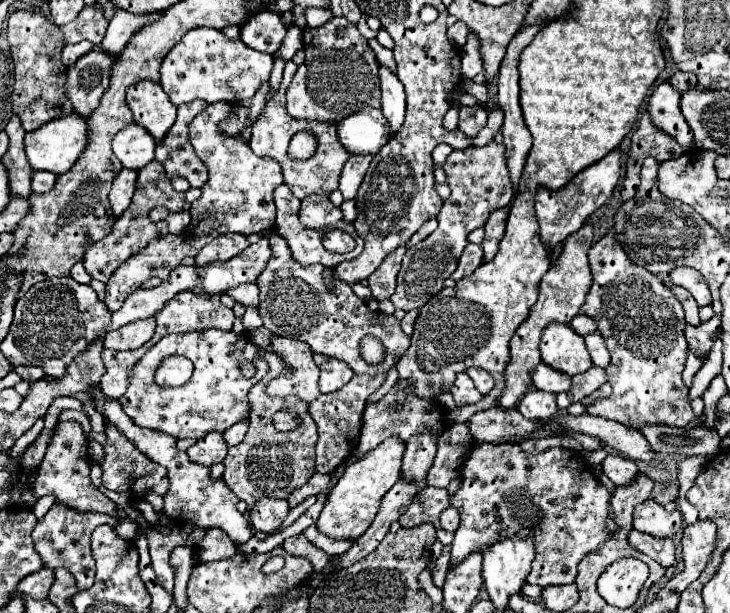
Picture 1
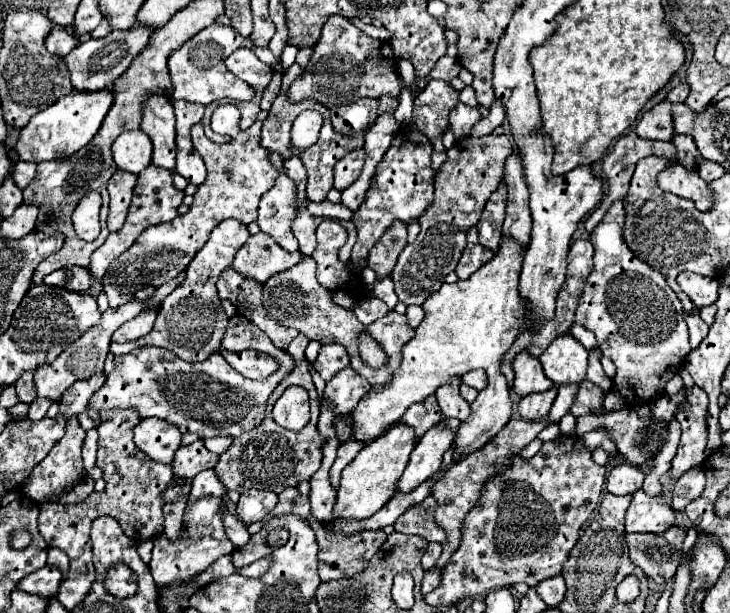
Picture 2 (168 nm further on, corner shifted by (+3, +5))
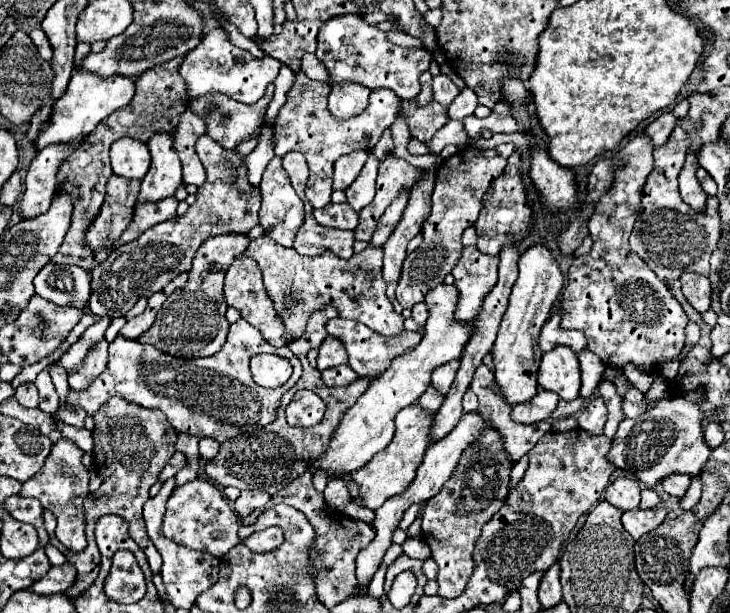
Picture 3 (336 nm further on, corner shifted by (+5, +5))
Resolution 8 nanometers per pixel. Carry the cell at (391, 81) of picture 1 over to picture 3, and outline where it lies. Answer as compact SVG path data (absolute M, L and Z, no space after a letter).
M369 152L369 158L367 158L361 174L359 174L357 180L353 182L353 186L349 186L349 190L345 190L345 194L347 194L347 204L349 204L355 212L361 212L361 208L367 206L367 204L373 200L373 196L375 196L377 168L379 168L379 160Z

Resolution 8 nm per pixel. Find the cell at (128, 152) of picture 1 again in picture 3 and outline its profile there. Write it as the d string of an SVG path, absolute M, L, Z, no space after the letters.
M119 138L111 146L111 166L117 176L141 180L151 164L147 144L135 138Z

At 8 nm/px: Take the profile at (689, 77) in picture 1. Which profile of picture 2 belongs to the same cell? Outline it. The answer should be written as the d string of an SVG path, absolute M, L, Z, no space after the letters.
M681 84L681 86L677 86L677 88L673 88L673 90L669 92L667 100L669 100L671 104L681 104L681 102L687 100L687 94L689 94L689 86L687 86L687 84Z

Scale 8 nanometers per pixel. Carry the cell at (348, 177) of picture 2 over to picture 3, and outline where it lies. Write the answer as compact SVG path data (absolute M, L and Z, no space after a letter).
M355 150L347 156L341 156L335 162L335 178L333 178L333 190L345 190L353 184L353 180L359 176L363 164L367 160L367 150Z

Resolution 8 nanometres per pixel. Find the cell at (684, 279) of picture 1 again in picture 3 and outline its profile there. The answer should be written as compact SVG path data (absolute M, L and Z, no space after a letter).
M683 274L681 278L681 288L687 298L687 302L697 310L697 312L707 312L711 306L711 282L707 276L701 274Z

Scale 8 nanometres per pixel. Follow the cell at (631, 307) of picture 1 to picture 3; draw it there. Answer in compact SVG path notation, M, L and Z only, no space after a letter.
M639 130L637 136L619 150L617 158L625 164L615 172L613 188L601 198L589 220L593 250L571 264L569 284L561 298L561 308L565 310L561 328L583 330L589 350L619 370L633 364L639 370L657 372L683 350L685 326L689 322L671 290L631 252L627 242L639 212L641 188L651 170L651 152L653 142L649 142L645 130Z

